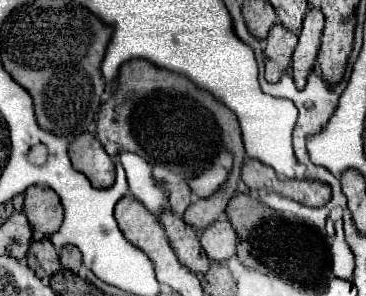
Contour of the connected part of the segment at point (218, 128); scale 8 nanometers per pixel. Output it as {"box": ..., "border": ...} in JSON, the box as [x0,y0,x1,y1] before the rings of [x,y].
{"box":[96,59,246,229],"border":[[[132,59],[120,67],[114,81],[114,91],[110,99],[102,103],[96,125],[96,137],[108,155],[118,155],[120,151],[138,153],[152,165],[164,165],[164,169],[180,173],[184,181],[190,181],[194,175],[217,163],[222,149],[232,151],[234,167],[228,181],[214,195],[196,199],[186,209],[184,221],[192,227],[204,229],[216,221],[220,213],[224,213],[230,197],[236,191],[236,175],[240,175],[246,153],[234,113],[220,105],[208,91],[194,87],[192,81],[178,73],[154,67],[144,59]]]}

